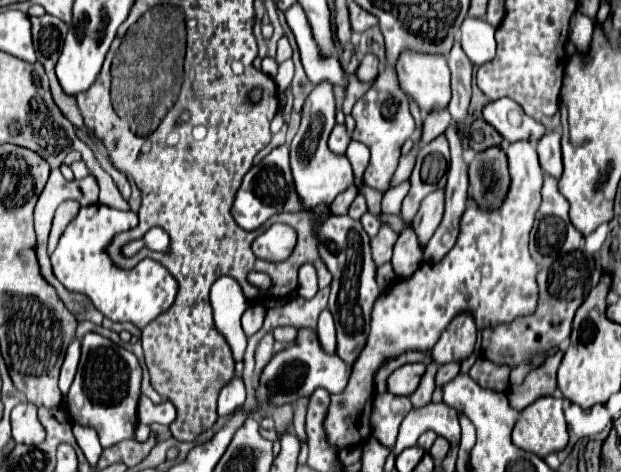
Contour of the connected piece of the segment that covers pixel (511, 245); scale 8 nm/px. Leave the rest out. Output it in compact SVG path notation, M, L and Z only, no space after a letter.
M519 140L515 144L509 144L507 148L509 158L509 172L511 172L511 188L507 194L507 200L499 210L479 210L473 200L469 200L467 210L461 218L461 234L457 238L455 248L439 262L439 264L421 264L421 268L405 280L397 280L387 292L383 292L375 306L371 316L371 334L367 340L367 346L359 354L359 358L353 364L353 372L349 378L349 384L345 392L331 396L331 406L325 416L325 432L337 450L347 446L357 446L365 442L371 434L369 428L369 414L373 404L373 374L381 366L381 362L395 358L407 350L431 350L435 342L439 340L441 332L447 328L447 324L459 314L469 310L475 316L477 328L483 330L485 326L495 326L503 322L511 322L517 316L527 316L535 312L537 306L537 264L529 254L527 242L529 242L529 230L535 220L535 212L541 204L541 184L543 184L543 170L537 160L537 152L529 140Z

